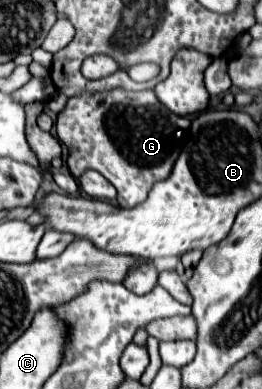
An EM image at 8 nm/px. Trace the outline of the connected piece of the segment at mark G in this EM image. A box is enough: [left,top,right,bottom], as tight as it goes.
[56,91,190,207]

